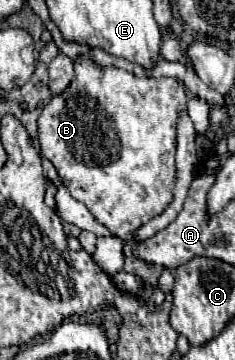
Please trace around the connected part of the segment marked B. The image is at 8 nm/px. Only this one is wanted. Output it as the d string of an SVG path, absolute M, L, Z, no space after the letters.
M87 54L75 62L75 78L67 92L57 94L39 116L41 156L47 158L61 176L71 196L83 202L97 222L105 224L117 238L127 242L125 256L133 254L133 232L159 216L173 200L177 116L187 110L189 92L177 78L137 78L117 66L97 66Z

